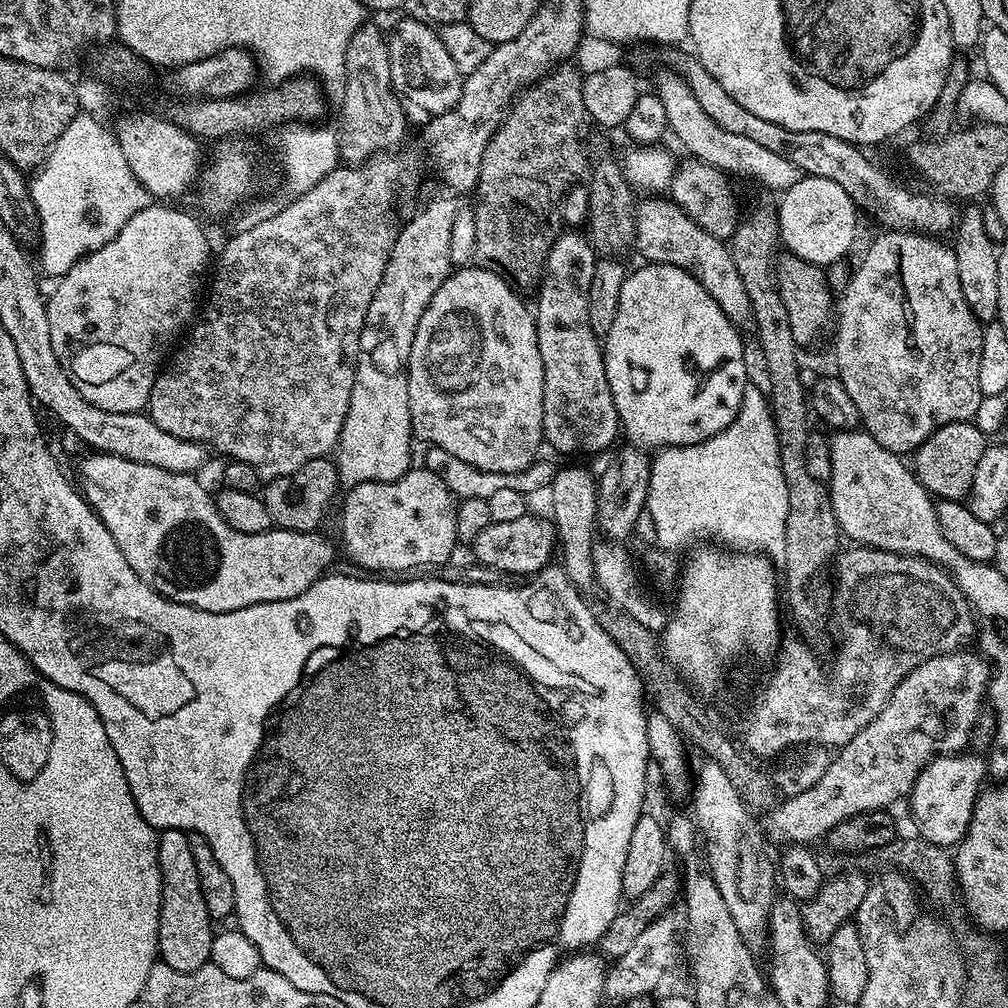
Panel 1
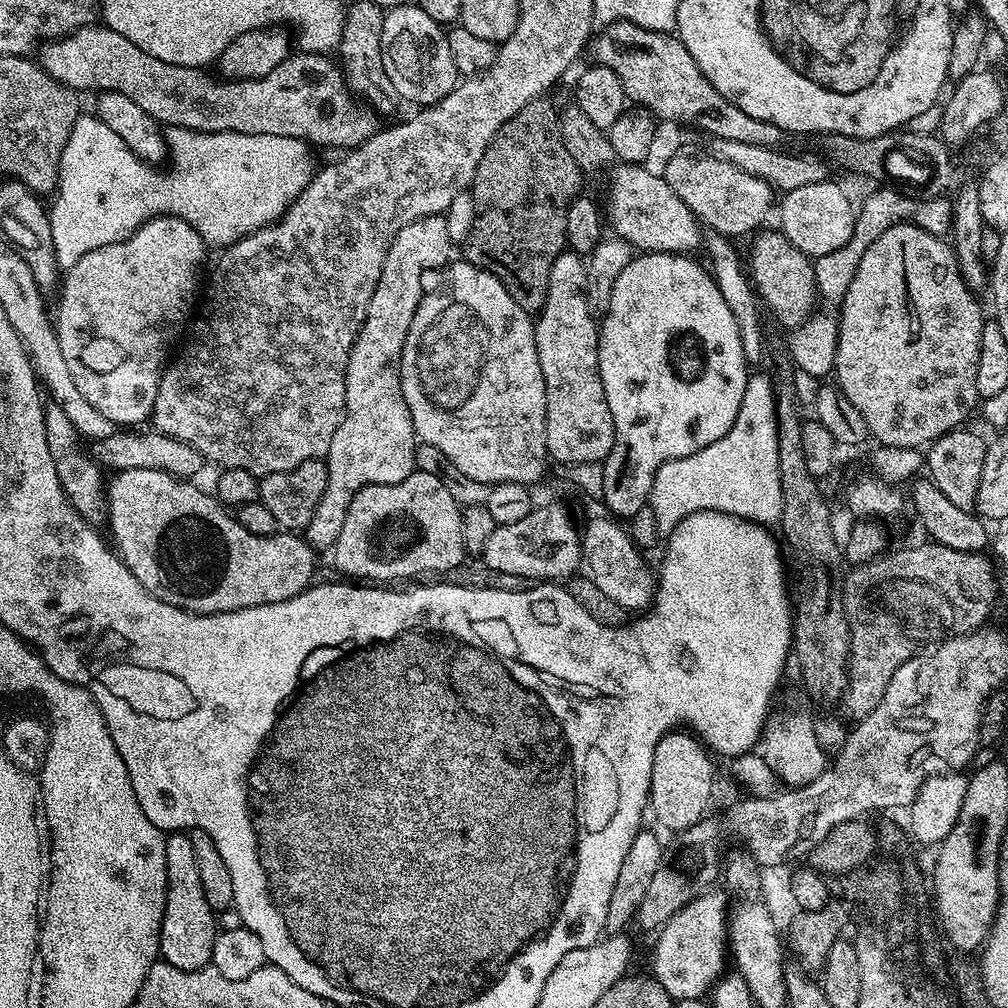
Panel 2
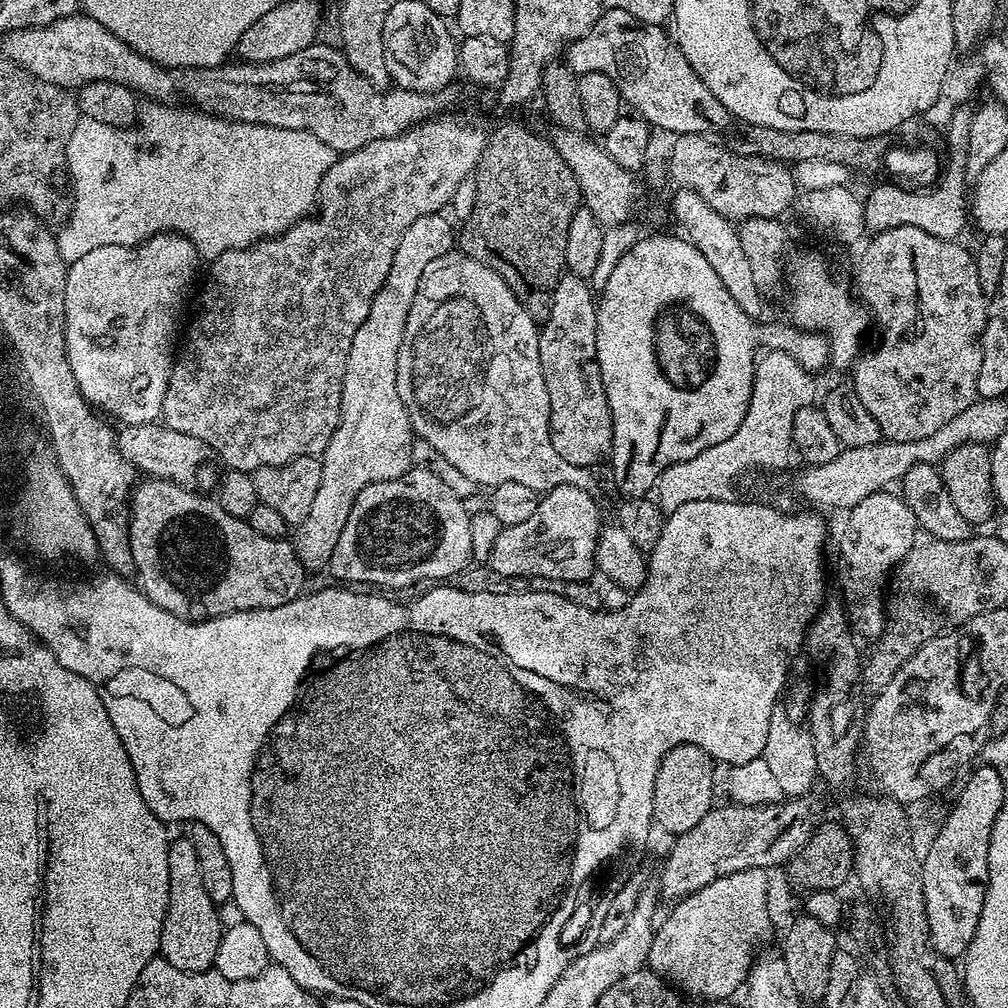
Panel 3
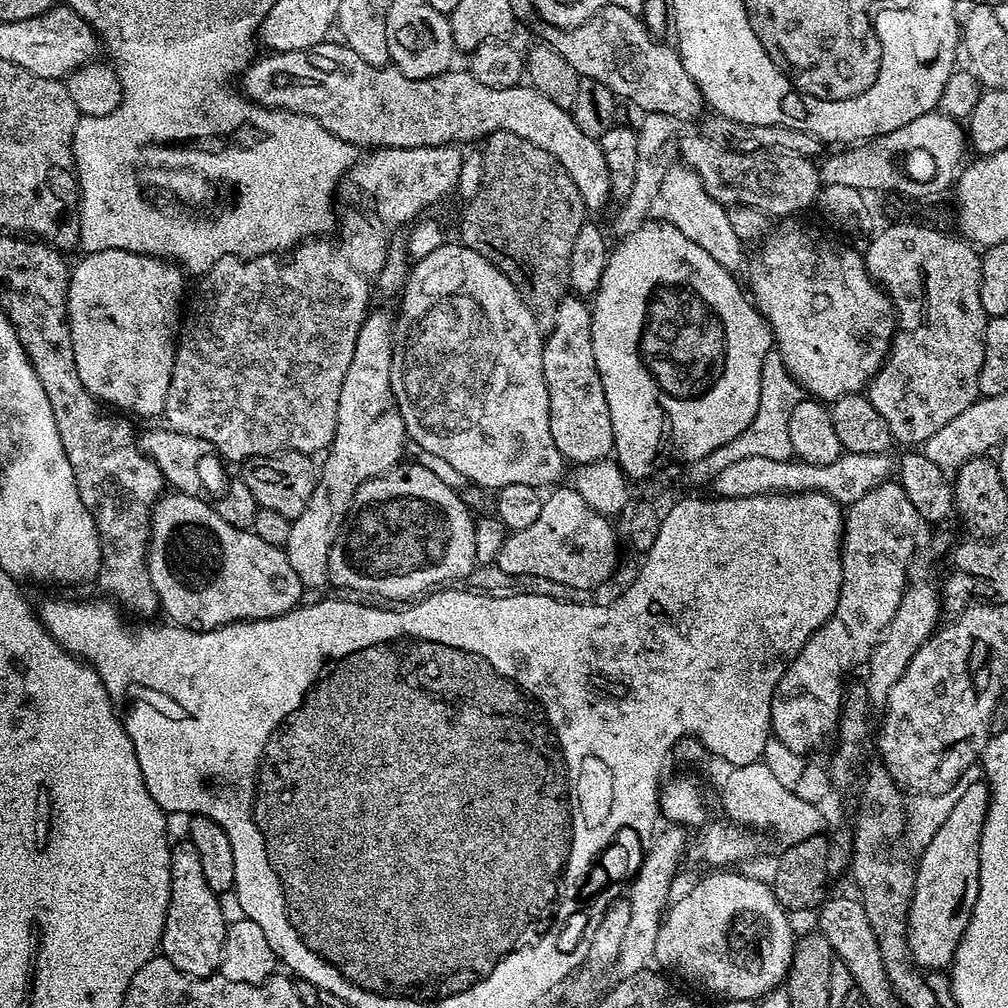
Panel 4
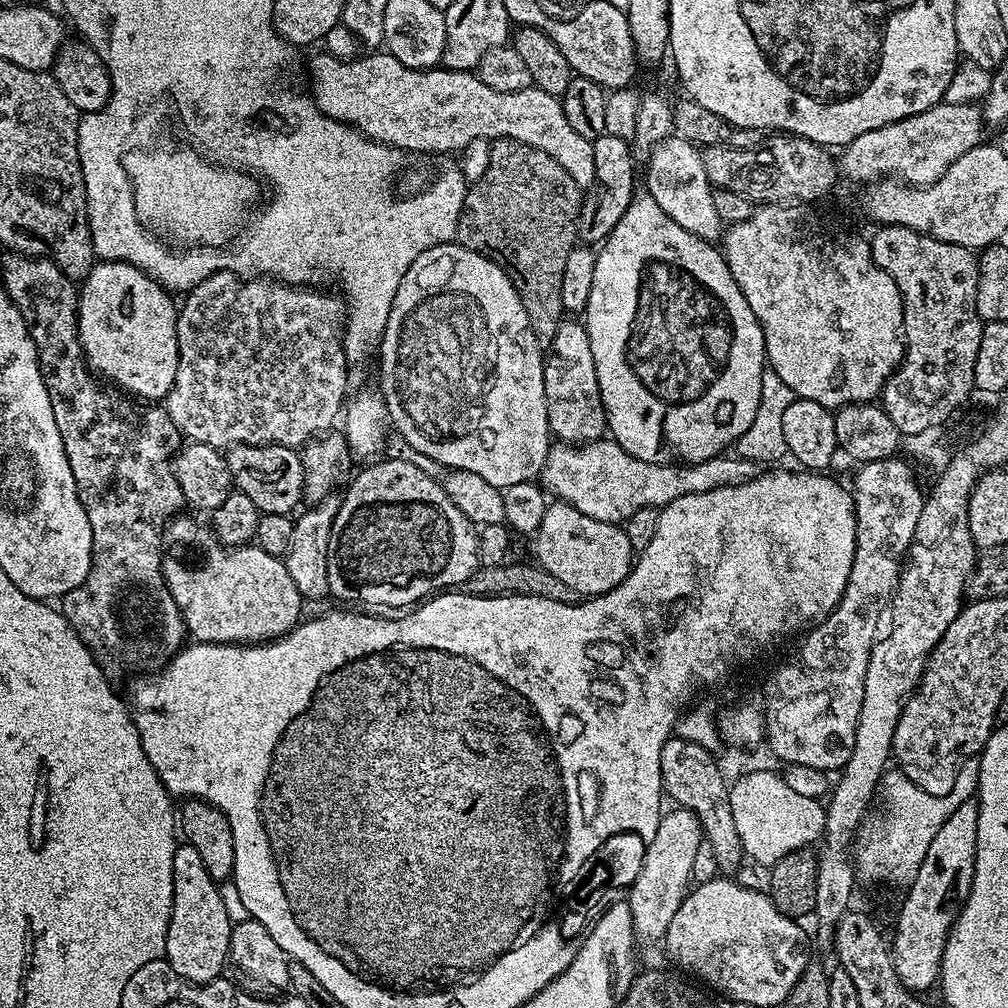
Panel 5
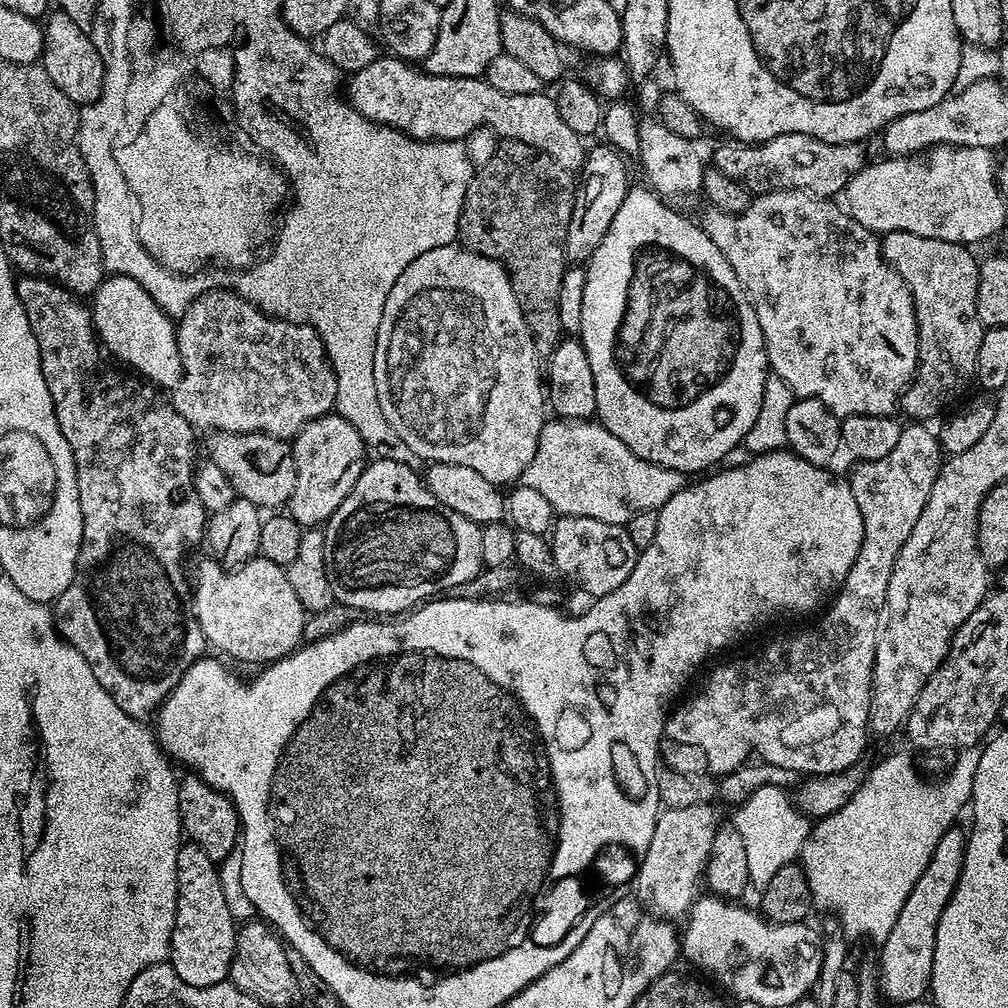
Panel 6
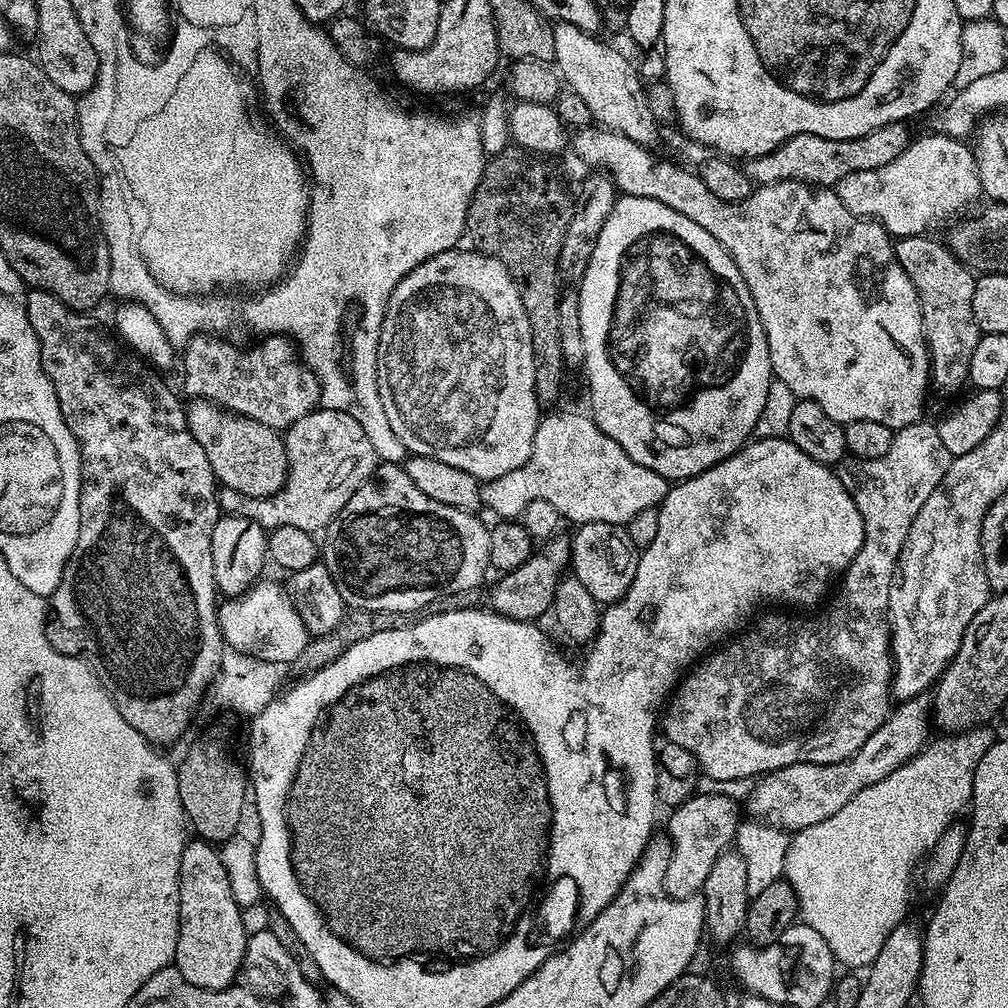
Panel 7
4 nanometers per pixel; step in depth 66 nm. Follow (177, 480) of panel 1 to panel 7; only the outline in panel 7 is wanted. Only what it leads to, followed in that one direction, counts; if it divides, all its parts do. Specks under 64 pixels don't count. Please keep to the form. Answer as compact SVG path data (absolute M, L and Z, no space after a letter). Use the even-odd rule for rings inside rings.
M266 578L225 599L219 605L216 621L220 624L220 634L227 647L262 659L263 662L291 662L294 650L305 647L310 639L287 591L281 585L279 588L271 584Z

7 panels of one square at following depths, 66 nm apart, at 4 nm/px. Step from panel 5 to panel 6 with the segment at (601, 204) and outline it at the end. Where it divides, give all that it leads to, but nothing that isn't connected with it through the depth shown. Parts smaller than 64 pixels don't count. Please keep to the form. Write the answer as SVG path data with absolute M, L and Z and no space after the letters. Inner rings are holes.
M600 142L587 149L582 169L584 184L579 185L574 214L570 218L570 230L566 230L566 246L564 255L573 265L584 266L592 259L594 250L602 246L602 238L606 238L606 230L610 230L610 222L618 215L622 202L626 202L626 194L630 187L628 181L629 161L621 155L619 149L607 142Z

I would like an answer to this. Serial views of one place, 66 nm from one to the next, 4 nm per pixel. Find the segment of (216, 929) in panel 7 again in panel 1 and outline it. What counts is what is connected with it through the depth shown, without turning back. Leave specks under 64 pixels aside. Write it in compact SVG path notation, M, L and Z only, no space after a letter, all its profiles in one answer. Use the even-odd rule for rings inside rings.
M165 828L159 833L158 866L162 878L158 956L163 964L174 970L193 972L212 959L214 921L202 898L198 866L194 866L194 854L190 851L187 832L183 832L181 828Z

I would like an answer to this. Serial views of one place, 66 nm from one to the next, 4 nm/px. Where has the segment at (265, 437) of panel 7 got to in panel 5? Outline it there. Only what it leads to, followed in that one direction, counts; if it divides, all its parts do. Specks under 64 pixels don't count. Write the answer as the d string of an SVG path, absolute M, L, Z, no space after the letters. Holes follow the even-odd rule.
M234 444L227 449L226 459L233 485L239 492L246 494L246 498L250 498L250 502L254 502L254 506L261 514L269 512L287 516L295 513L301 507L302 501L305 499L304 476L301 453L297 449L287 448L281 444Z

